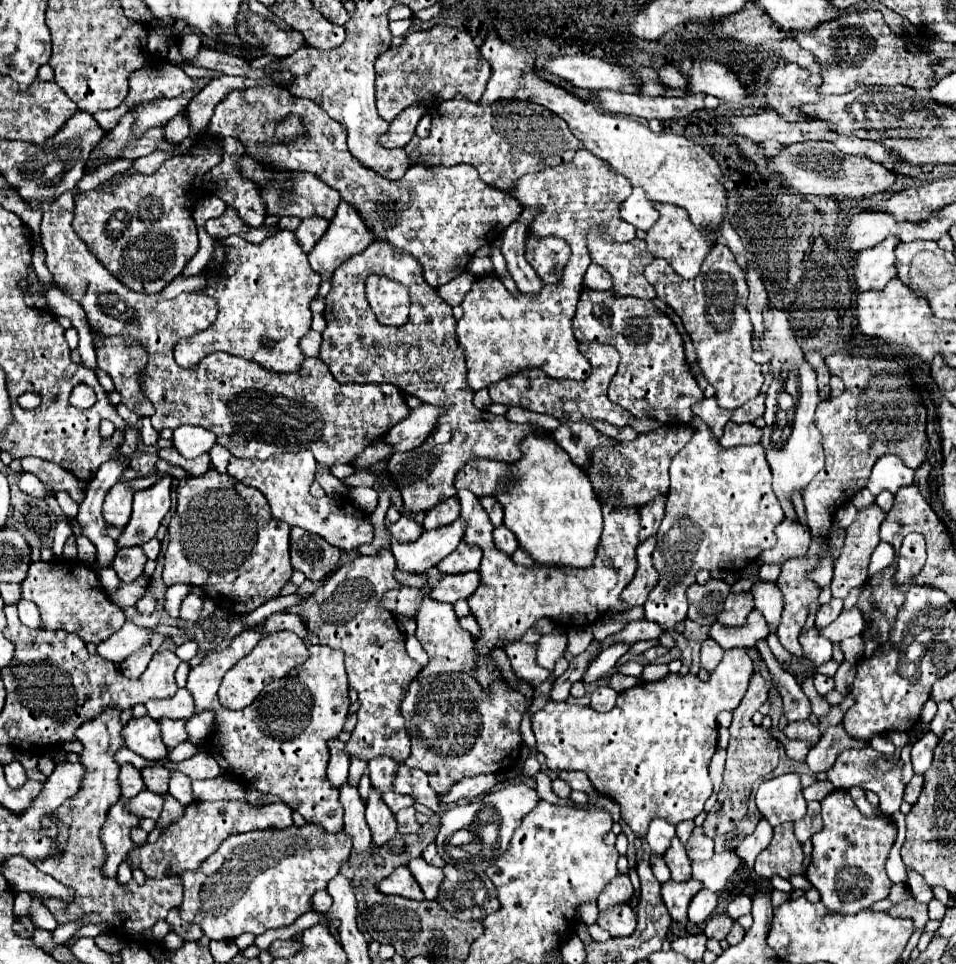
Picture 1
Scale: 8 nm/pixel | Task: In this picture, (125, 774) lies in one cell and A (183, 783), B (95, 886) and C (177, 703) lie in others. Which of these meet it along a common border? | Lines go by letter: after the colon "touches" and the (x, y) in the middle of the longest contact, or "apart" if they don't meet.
A: apart
B: touches (118, 782)
C: apart

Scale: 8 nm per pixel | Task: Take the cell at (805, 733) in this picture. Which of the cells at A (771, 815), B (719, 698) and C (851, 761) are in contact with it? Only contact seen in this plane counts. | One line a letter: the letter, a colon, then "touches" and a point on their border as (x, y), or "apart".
A: apart
B: apart
C: apart

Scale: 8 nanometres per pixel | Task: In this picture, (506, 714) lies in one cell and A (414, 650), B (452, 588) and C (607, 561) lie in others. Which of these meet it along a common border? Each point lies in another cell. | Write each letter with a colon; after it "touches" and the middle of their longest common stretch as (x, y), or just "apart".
A: touches (422, 648)
B: touches (439, 601)
C: touches (478, 653)

